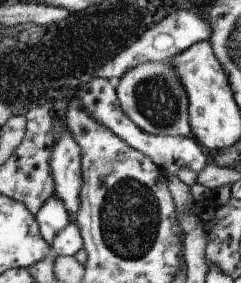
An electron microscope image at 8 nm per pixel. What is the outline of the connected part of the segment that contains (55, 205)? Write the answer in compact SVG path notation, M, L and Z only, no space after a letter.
M55 195L43 204L36 217L38 218L42 236L49 245L53 245L59 232L63 231L71 221L69 219L71 215L67 211L65 204Z

